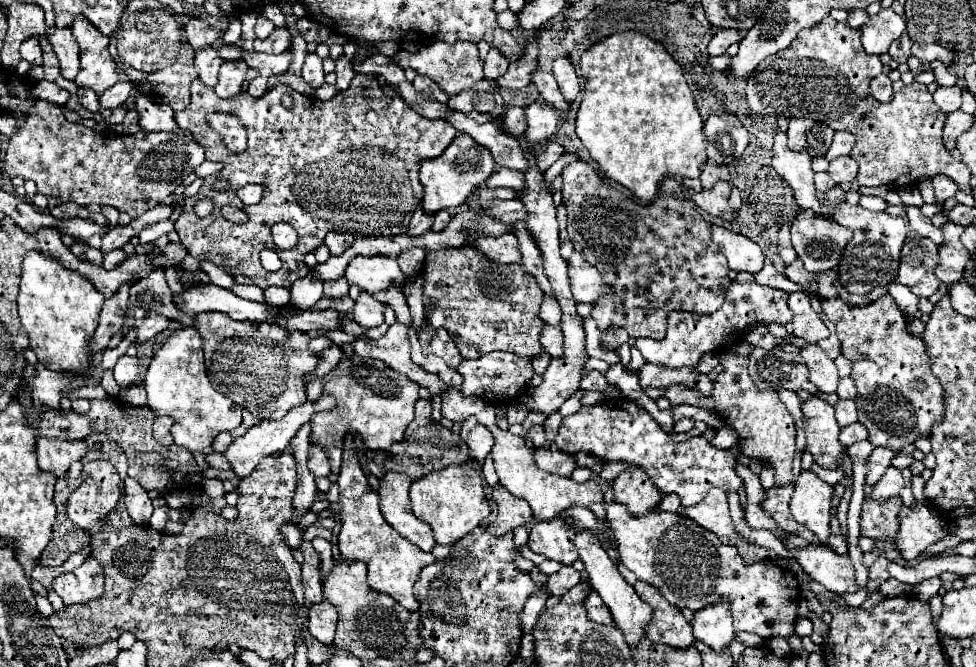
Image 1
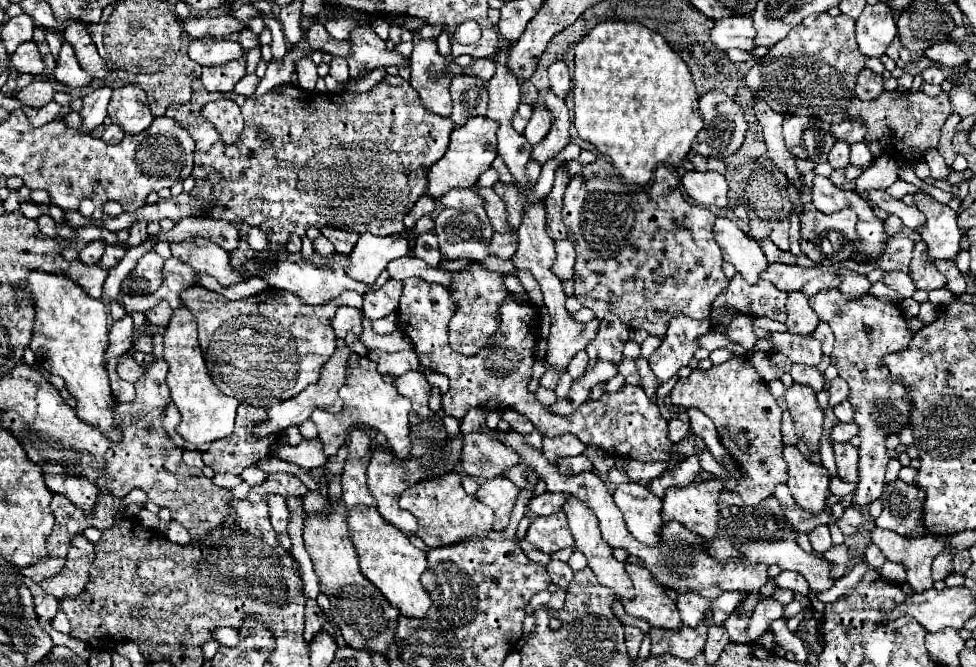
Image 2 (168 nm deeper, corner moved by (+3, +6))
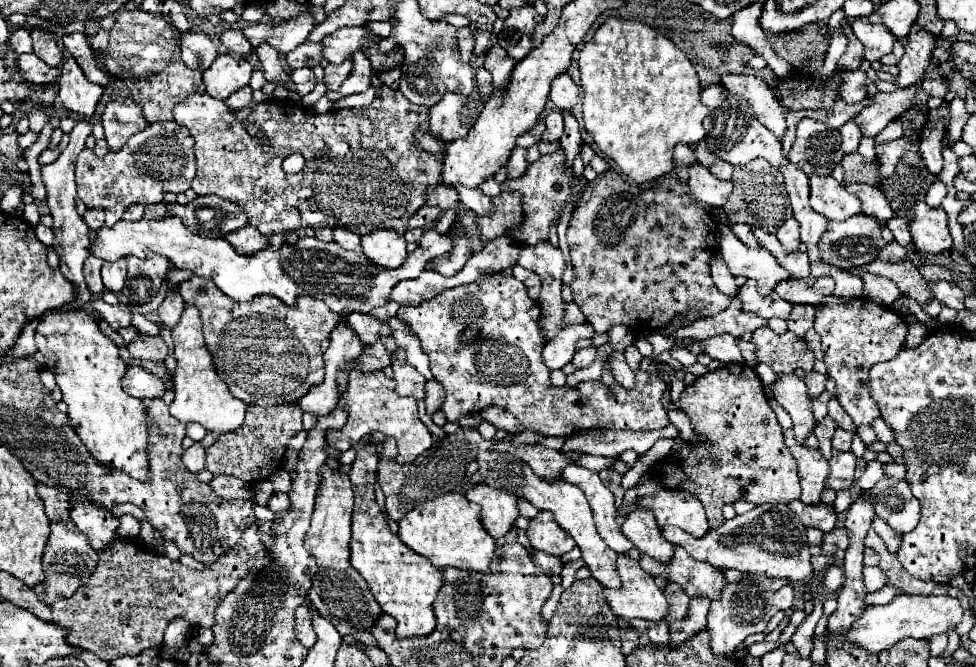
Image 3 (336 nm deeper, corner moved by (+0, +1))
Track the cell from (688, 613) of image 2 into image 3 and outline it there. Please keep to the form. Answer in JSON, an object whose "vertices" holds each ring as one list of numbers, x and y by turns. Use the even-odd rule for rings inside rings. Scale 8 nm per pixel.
{"vertices":[[667,583,665,589,663,589,663,593,665,593,667,603,669,603,669,611,667,611,667,615,665,615,665,621,671,623,671,621,675,621,675,619,685,617,687,605,689,605,687,593,685,593,681,587,677,587,675,583]]}

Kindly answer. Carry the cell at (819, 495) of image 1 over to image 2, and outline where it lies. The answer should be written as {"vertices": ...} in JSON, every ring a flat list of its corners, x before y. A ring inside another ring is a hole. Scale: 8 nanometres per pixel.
{"vertices":[[784,446,784,460,788,462,788,488,796,500,796,504,810,512,820,514,826,508,826,492,828,492,828,470,822,464,808,462,796,446]]}

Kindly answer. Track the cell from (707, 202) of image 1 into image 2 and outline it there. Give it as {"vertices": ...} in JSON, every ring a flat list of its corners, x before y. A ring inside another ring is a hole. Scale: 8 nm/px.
{"vertices":[[690,170,684,174,682,184,688,192,688,196,702,206,718,206,726,208,728,206,728,184,726,178,718,172,696,172]]}

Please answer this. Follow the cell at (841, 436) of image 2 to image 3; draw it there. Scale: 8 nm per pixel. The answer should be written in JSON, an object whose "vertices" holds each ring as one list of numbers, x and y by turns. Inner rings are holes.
{"vertices":[[835,429,835,435,833,435,833,447,837,451,849,451,851,449,851,439,853,439,855,433,849,433,849,431,843,431,843,429]]}

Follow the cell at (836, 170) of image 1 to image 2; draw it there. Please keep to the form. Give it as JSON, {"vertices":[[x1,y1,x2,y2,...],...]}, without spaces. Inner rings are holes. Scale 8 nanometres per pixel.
{"vertices":[[836,142,828,154,828,164,834,168,834,170,840,170,840,168,846,168,850,164,850,146,846,142]]}

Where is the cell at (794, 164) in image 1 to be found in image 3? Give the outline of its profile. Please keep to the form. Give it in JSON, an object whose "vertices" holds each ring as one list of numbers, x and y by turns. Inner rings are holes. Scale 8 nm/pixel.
{"vertices":[[725,73,721,77,723,85,729,89,729,93,737,93,745,97,745,101,753,107,757,113,757,119,773,131,777,137,785,133,785,113,777,99,777,93,773,87,769,87,767,81,763,81,757,75,739,75,739,73]]}

